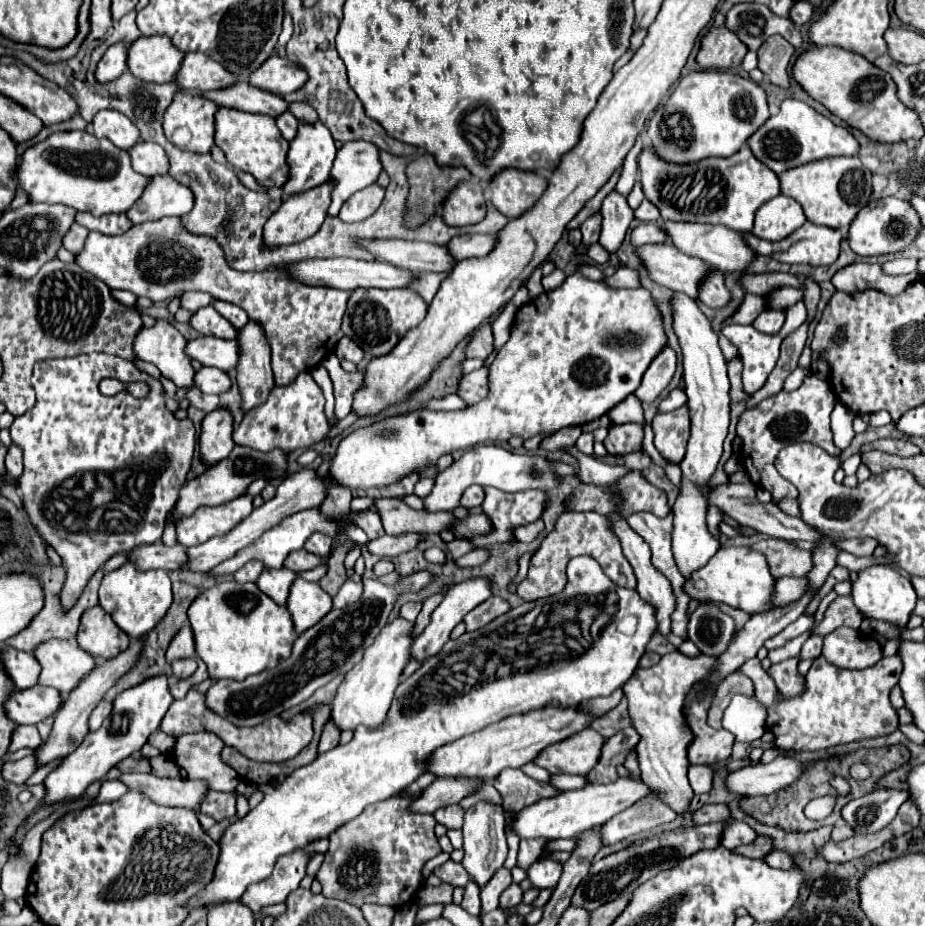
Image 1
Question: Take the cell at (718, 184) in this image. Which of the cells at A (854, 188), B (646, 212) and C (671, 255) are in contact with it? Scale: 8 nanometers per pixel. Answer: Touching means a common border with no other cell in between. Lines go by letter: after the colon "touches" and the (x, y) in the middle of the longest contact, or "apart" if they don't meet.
A: touches (779, 183)
B: touches (655, 205)
C: apart

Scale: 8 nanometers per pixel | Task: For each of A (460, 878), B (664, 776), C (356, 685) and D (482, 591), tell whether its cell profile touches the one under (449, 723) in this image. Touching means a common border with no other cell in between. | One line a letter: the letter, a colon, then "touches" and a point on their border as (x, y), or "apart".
A: apart
B: touches (630, 676)
C: touches (386, 713)
D: touches (438, 651)

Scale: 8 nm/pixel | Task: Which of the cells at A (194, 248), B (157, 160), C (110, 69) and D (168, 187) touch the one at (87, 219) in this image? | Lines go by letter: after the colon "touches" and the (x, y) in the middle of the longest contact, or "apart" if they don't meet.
A: touches (109, 234)
B: touches (100, 215)
C: apart
D: touches (128, 218)

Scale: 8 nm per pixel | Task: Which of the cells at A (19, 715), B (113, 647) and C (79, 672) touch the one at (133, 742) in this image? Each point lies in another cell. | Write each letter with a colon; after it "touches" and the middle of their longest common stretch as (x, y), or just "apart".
A: apart
B: apart
C: apart

